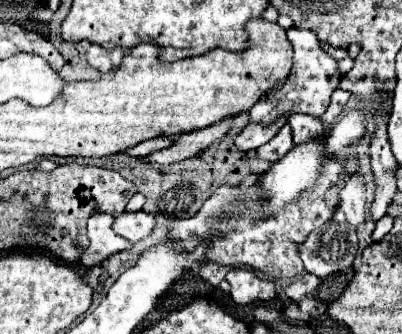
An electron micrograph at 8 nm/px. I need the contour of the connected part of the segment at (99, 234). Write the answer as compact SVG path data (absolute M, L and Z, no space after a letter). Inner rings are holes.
M94 214L88 218L86 228L88 228L90 246L84 250L84 256L80 258L80 262L86 268L100 264L104 258L108 258L114 252L132 248L132 242L128 242L122 236L112 232L112 222L114 222L114 218L108 214Z

